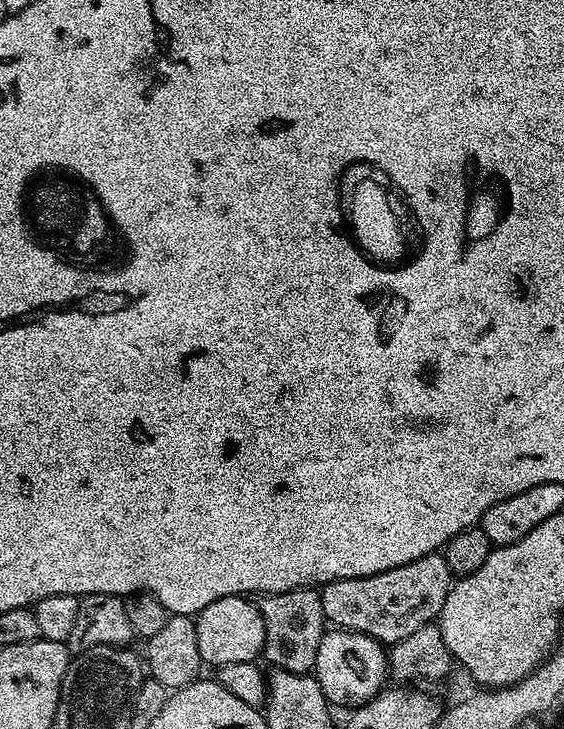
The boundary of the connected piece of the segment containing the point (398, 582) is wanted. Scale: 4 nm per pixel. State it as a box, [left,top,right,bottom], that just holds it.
[319,552,454,646]

